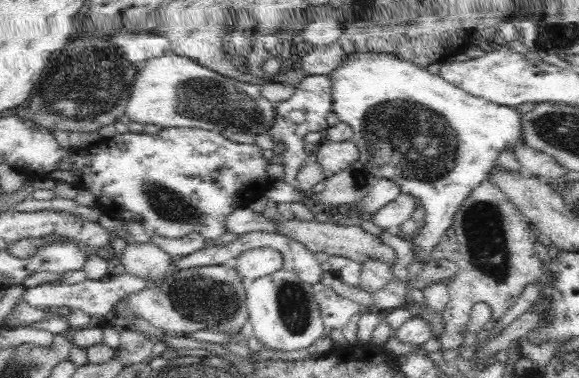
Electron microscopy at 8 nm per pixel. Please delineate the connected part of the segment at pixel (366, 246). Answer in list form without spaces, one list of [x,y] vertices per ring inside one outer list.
[[[286,219],[279,227],[279,234],[301,243],[313,254],[325,253],[328,256],[341,256],[355,262],[365,262],[370,259],[381,259],[390,267],[395,265],[396,253],[385,245],[379,236],[366,233],[360,226],[339,226],[336,223],[317,223],[313,221],[298,221]]]

